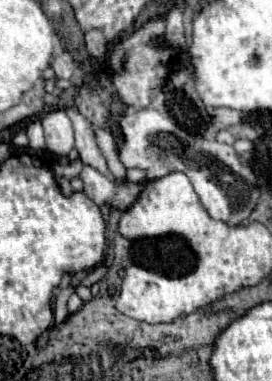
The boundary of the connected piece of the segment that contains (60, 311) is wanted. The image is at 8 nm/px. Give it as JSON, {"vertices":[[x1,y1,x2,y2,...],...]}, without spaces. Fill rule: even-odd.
{"vertices":[[68,285,64,287,58,295,56,295,56,301,54,301,54,317,56,317,56,323,62,323,66,317,68,317,68,309,66,309,66,301,68,297,74,293,74,287]]}

